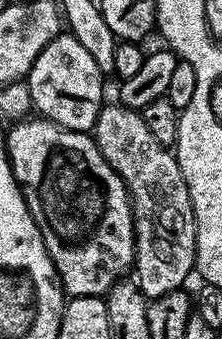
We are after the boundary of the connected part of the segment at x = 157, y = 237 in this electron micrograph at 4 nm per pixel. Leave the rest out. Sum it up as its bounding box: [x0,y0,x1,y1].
[92,104,196,299]

